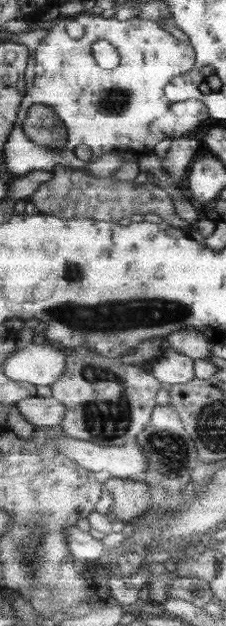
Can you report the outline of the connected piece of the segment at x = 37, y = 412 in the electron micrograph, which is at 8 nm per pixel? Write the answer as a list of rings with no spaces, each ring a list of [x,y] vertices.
[[[39,395],[26,398],[17,404],[18,410],[36,427],[57,427],[65,421],[68,407],[53,396],[41,398]]]

